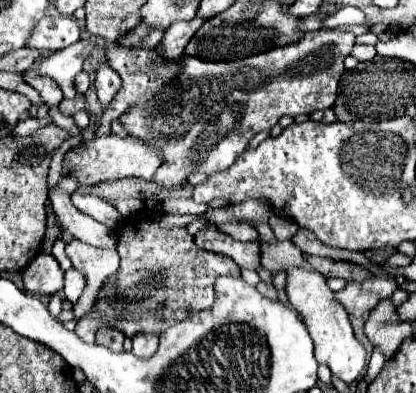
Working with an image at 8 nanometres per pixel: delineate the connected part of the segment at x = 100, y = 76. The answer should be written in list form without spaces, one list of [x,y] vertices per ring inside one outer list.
[[[98,64],[98,68],[94,70],[94,86],[102,106],[108,106],[114,94],[118,92],[118,88],[122,86],[122,80],[118,72],[114,72],[108,64]]]

